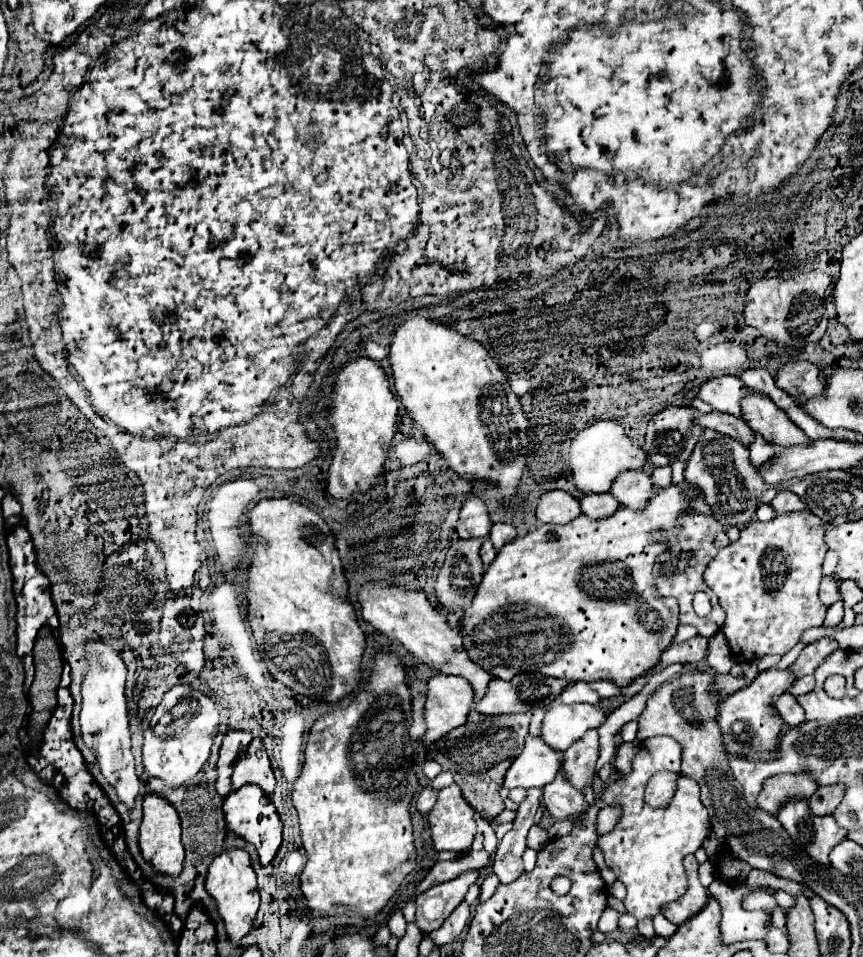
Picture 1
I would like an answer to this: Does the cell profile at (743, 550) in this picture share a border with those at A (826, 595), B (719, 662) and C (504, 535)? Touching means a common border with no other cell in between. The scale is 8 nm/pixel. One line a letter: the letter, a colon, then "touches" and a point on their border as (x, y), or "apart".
A: touches (819, 596)
B: touches (729, 646)
C: apart

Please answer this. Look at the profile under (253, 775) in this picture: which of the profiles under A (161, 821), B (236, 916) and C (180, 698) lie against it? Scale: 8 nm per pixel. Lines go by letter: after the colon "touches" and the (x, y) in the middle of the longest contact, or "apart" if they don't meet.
A: apart
B: apart
C: apart

